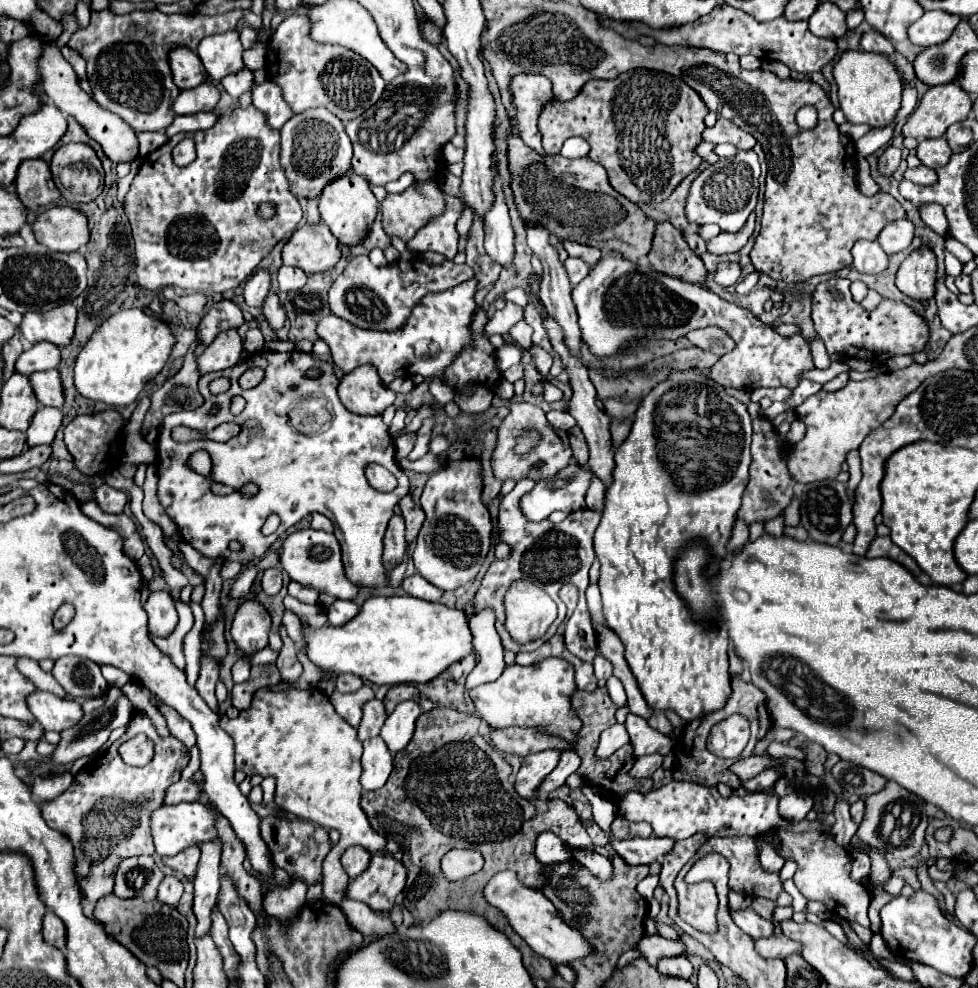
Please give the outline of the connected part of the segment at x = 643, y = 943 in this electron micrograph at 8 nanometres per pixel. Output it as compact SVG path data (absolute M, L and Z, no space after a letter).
M644 934L644 940L640 940L640 944L636 944L636 950L648 960L648 964L656 966L660 958L680 956L684 952L684 942L672 942L662 936Z

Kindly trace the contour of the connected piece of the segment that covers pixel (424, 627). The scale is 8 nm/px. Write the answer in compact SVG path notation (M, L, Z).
M408 594L372 596L350 622L342 626L328 624L322 628L302 626L302 636L302 652L312 664L326 670L322 680L334 680L348 672L384 686L430 682L450 664L474 652L472 632L464 612Z

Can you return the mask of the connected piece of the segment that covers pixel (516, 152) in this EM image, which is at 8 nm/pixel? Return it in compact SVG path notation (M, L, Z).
M516 134L508 136L508 170L512 176L512 192L514 192L514 204L516 210L528 228L528 224L540 224L552 232L558 240L572 240L578 244L594 246L600 250L616 250L622 252L628 260L638 260L648 254L656 222L652 218L646 218L642 212L632 214L632 204L628 200L620 200L622 196L610 186L608 174L604 166L596 164L594 160L578 158L568 160L562 154L538 154L532 152Z

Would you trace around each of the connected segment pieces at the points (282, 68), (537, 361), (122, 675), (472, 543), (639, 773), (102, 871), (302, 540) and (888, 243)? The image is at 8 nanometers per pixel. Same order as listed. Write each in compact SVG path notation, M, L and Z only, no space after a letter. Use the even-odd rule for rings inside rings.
M292 14L280 22L268 40L266 52L268 78L282 88L282 96L292 112L326 106L342 122L350 122L368 110L384 92L384 80L376 68L342 46L328 46L310 40L310 22L302 14Z
M530 346L528 348L530 356L532 356L532 366L542 374L542 376L548 376L550 372L550 366L552 366L552 356L548 352L544 352L540 346Z
M101 665L101 671L104 678L113 686L122 688L131 678L122 670L110 665Z
M478 458L446 462L426 482L420 498L426 520L422 524L412 560L418 574L440 590L456 590L472 582L486 560L492 520L482 504L482 490L482 464Z
M650 754L650 756L642 756L634 762L634 768L630 770L632 778L650 778L654 774L654 770L658 770L662 766L662 756L660 754Z
M136 712L130 728L106 750L106 754L98 756L96 760L90 760L76 774L74 784L62 796L58 796L58 800L40 804L46 824L66 834L74 844L76 872L82 882L82 908L86 916L94 918L92 912L98 898L112 894L114 872L124 856L154 854L148 826L150 814L164 804L164 792L168 784L174 782L172 776L178 770L184 752L186 748L184 744L180 744L180 740L176 740L174 736L166 740L160 738L148 716L144 716L144 712ZM140 732L144 732L154 742L156 754L152 762L144 768L132 768L120 760L118 746L120 742L126 742Z
M312 528L308 530L296 530L284 540L284 546L280 550L280 566L290 574L292 580L300 582L306 588L312 588L316 592L326 592L334 598L342 600L354 600L360 586L352 584L344 572L342 566L342 554L340 544L334 534L328 532L316 532Z
M904 218L904 220L896 220L884 228L878 236L878 244L882 246L882 250L886 254L896 254L896 252L908 248L912 238L914 238L914 224Z

